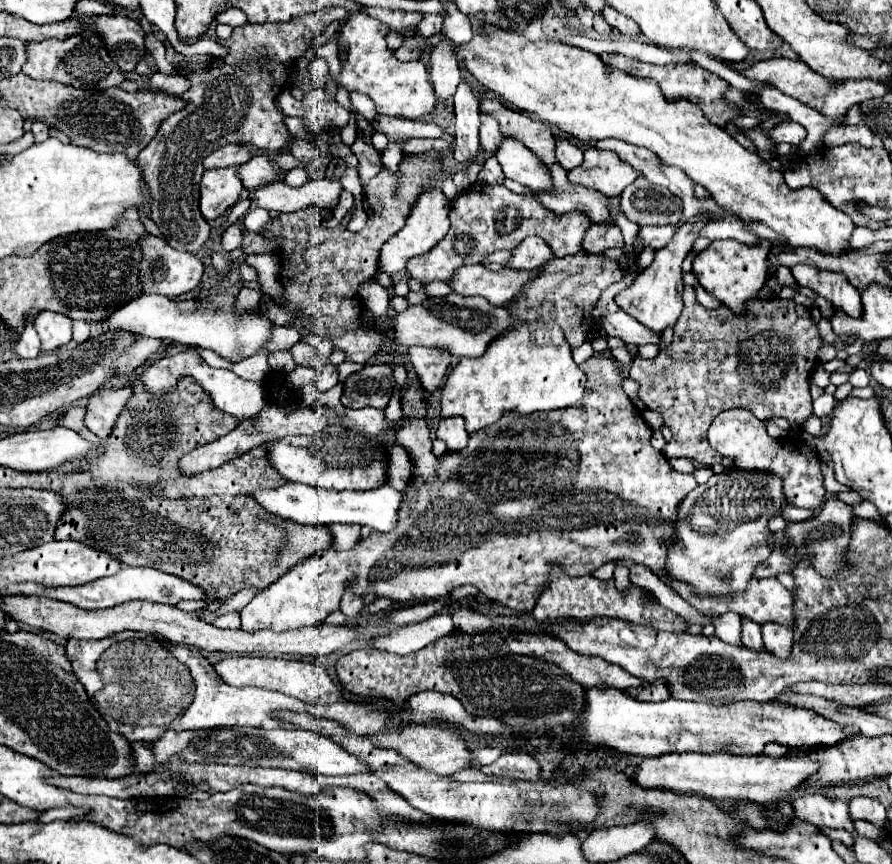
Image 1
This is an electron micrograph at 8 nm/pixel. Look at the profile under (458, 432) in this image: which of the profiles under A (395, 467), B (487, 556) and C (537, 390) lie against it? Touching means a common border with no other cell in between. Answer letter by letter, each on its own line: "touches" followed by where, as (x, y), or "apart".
A: apart
B: touches (463, 449)
C: touches (462, 419)

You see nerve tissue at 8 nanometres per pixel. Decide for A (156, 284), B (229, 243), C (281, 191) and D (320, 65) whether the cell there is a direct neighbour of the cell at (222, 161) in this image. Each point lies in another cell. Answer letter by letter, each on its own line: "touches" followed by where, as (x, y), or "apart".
A: apart
B: apart
C: apart
D: apart

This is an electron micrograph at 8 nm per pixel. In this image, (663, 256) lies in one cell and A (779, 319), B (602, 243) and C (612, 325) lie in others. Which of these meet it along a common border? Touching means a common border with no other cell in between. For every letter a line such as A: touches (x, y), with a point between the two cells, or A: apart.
A: touches (683, 305)
B: apart
C: touches (639, 321)

